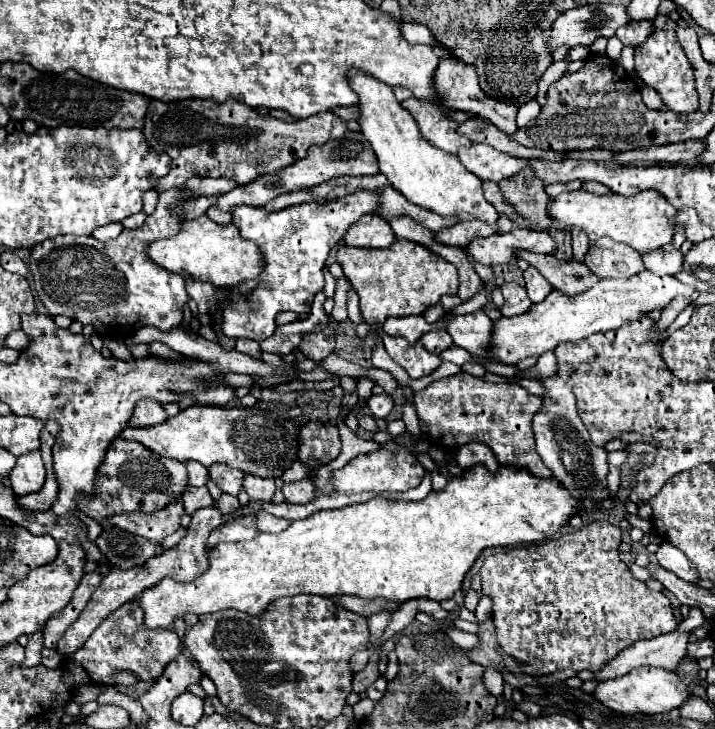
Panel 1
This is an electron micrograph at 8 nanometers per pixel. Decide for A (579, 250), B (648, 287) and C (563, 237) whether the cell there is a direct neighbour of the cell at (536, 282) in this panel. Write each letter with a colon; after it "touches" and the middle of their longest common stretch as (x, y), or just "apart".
A: apart
B: touches (544, 297)
C: apart

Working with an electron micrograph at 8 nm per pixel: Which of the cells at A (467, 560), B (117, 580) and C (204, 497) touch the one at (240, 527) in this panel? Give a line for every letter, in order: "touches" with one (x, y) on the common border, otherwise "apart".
A: touches (233, 541)
B: touches (210, 533)
C: apart

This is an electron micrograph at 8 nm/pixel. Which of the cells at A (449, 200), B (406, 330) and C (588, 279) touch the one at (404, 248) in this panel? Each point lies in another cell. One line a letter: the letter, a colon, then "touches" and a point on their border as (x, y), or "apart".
A: apart
B: touches (401, 316)
C: apart

